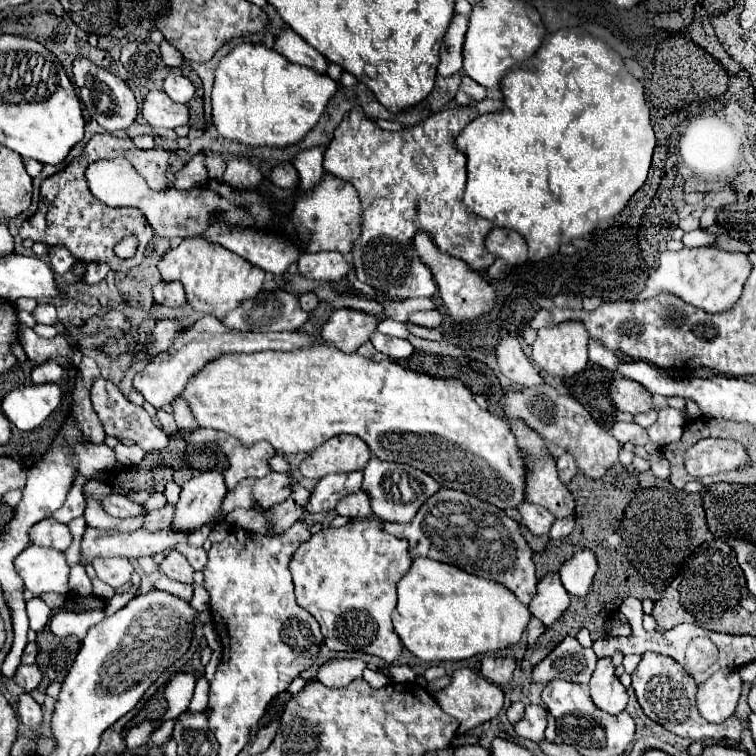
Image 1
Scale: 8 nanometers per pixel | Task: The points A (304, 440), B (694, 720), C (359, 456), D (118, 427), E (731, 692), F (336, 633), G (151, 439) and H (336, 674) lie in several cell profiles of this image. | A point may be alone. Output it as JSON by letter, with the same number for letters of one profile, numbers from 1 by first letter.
{"A":1,"B":2,"C":3,"D":4,"E":5,"F":6,"G":4,"H":7}

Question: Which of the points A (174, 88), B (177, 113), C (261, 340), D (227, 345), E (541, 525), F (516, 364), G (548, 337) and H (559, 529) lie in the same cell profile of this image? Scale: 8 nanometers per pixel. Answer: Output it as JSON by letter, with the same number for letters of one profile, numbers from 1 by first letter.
{"A":1,"B":2,"C":3,"D":3,"E":4,"F":5,"G":6,"H":7}

